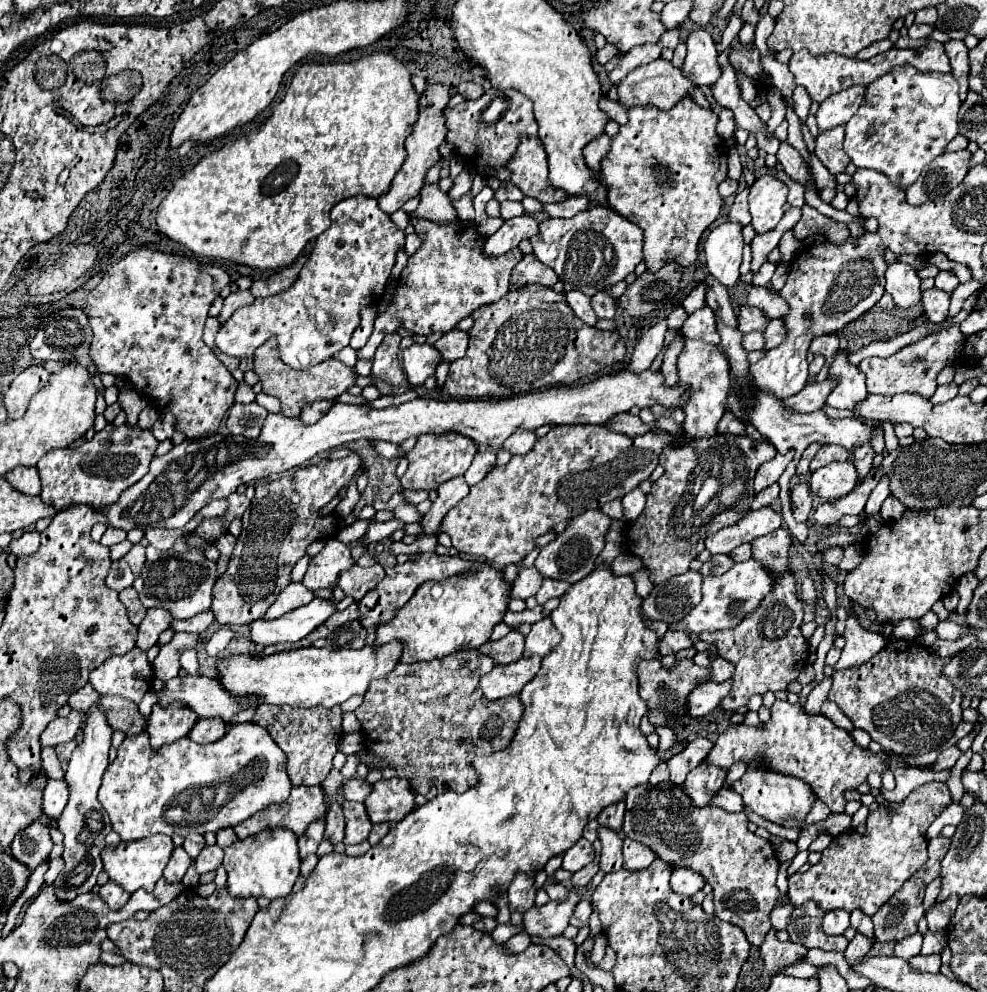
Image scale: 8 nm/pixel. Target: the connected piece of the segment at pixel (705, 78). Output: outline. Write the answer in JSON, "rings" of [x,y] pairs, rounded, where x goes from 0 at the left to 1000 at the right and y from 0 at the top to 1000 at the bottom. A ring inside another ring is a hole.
{"rings":[[[706,29],[698,35],[692,74],[698,76],[708,88],[722,86],[728,80],[730,66],[726,64],[726,45],[714,29]]]}

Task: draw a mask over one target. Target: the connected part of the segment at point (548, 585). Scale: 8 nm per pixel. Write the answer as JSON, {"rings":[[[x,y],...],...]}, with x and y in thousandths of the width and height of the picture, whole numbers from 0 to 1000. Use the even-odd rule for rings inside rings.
{"rings":[[[552,584],[546,598],[542,600],[544,608],[550,610],[552,606],[560,604],[560,602],[568,602],[572,596],[576,594],[576,588],[570,588],[570,586],[562,586],[562,584]]]}

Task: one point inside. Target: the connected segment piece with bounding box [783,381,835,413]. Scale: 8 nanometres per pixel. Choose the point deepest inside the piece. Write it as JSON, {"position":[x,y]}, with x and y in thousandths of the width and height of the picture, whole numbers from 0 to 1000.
{"position":[823,400]}

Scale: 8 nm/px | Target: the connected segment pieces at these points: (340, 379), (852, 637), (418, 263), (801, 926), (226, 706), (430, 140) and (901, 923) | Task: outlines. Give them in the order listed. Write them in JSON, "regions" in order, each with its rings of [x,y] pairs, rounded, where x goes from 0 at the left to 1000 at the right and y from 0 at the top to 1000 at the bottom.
{"regions":[[[[275,340],[275,344],[268,344],[262,352],[258,352],[258,376],[262,380],[262,386],[266,388],[266,396],[277,398],[285,404],[285,416],[289,420],[303,420],[305,412],[317,404],[337,404],[341,398],[350,396],[358,386],[360,386],[360,376],[358,372],[354,372],[350,366],[341,364],[341,362],[331,362],[315,372],[307,372],[307,374],[299,374],[293,368],[289,368],[287,364],[283,364],[283,352],[279,348],[279,340]]],[[[866,618],[858,624],[858,634],[856,634],[854,642],[856,642],[856,652],[854,652],[852,664],[844,672],[844,678],[850,674],[870,672],[870,670],[878,668],[901,646],[899,642],[895,642],[891,638],[874,634],[870,628],[870,622]]],[[[418,221],[416,225],[429,239],[429,247],[414,259],[412,267],[408,269],[402,297],[396,301],[394,311],[382,318],[378,336],[370,350],[362,354],[362,362],[376,362],[388,340],[392,336],[402,335],[406,326],[412,330],[412,334],[422,338],[435,338],[439,334],[453,336],[461,332],[461,328],[475,320],[481,311],[493,305],[502,305],[516,295],[518,271],[530,259],[526,251],[518,251],[518,255],[508,259],[489,259],[489,239],[485,237],[479,223],[463,221],[459,225],[445,227],[431,221]]],[[[818,910],[812,914],[805,914],[803,926],[797,934],[801,949],[812,951],[818,957],[830,955],[834,959],[854,959],[858,957],[860,949],[856,943],[836,943],[832,936],[832,916],[826,910]]],[[[177,682],[169,686],[169,693],[159,699],[163,711],[171,711],[173,707],[185,707],[191,715],[196,715],[202,723],[224,723],[228,731],[234,731],[236,721],[254,713],[260,715],[264,709],[262,703],[238,703],[224,693],[222,684],[212,682]]],[[[439,86],[435,90],[431,90],[427,94],[427,100],[425,100],[425,120],[420,124],[420,130],[418,134],[412,138],[410,142],[410,150],[412,150],[412,160],[406,168],[406,172],[400,176],[398,184],[396,184],[396,191],[386,197],[382,203],[384,203],[384,209],[390,213],[390,215],[400,215],[402,211],[406,211],[414,201],[422,199],[427,189],[429,189],[429,182],[431,182],[431,174],[435,168],[439,168],[441,160],[445,162],[447,156],[445,156],[445,146],[451,142],[451,136],[453,136],[453,128],[451,128],[451,118],[449,118],[449,110],[455,102],[455,92],[453,88],[449,86]]],[[[947,844],[941,848],[941,866],[939,870],[935,872],[935,876],[931,876],[931,880],[927,880],[927,884],[923,884],[919,888],[919,892],[915,892],[915,896],[911,896],[907,900],[907,904],[903,904],[887,922],[884,922],[884,930],[887,930],[887,947],[891,951],[897,951],[897,949],[913,949],[925,941],[929,941],[929,930],[931,926],[937,922],[937,916],[935,916],[935,900],[937,900],[937,894],[951,884],[951,878],[953,878],[953,868],[959,860],[964,852],[964,846],[959,844]]]]}

